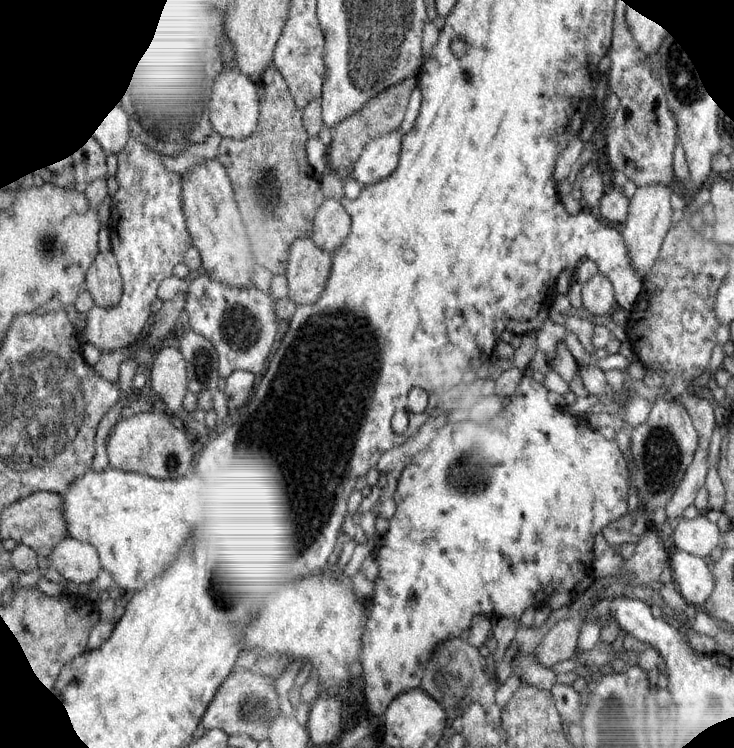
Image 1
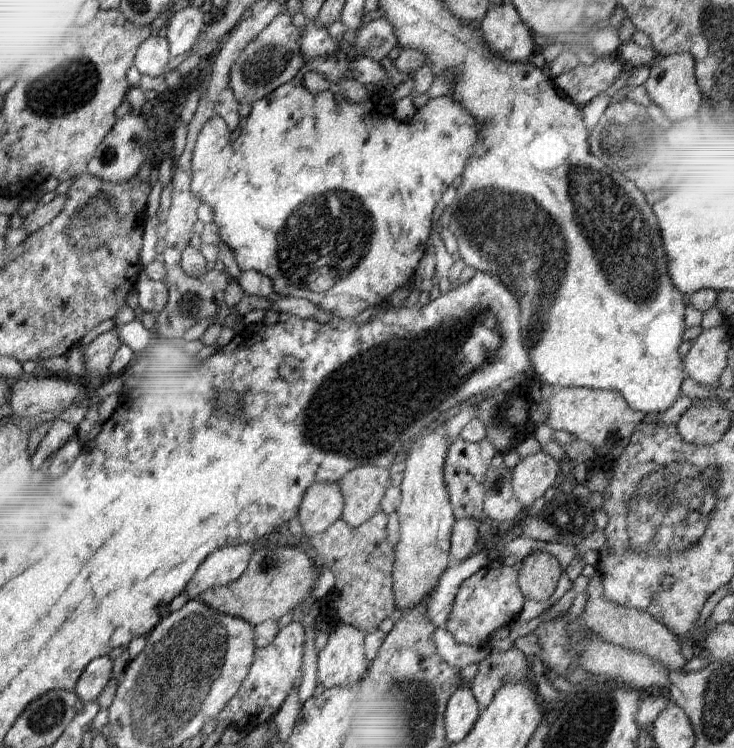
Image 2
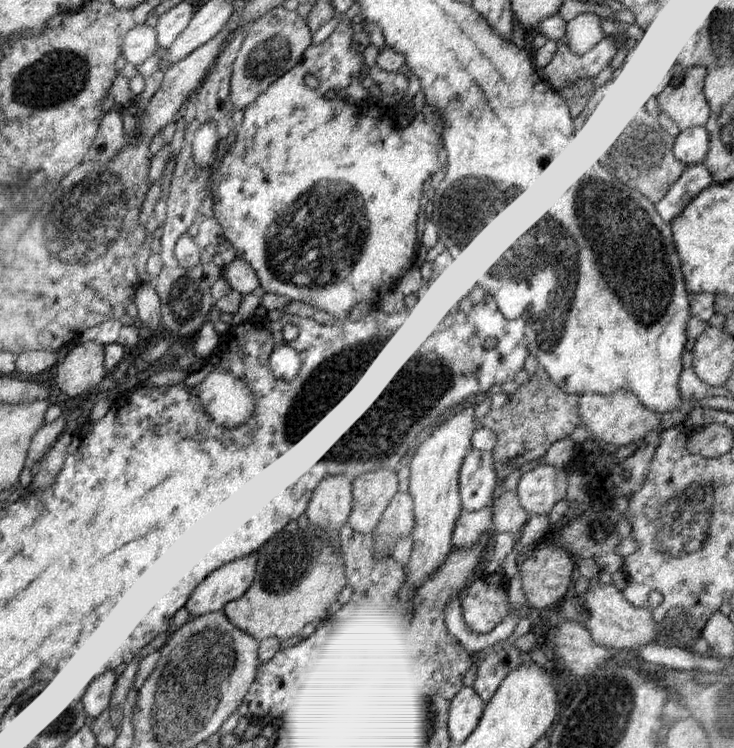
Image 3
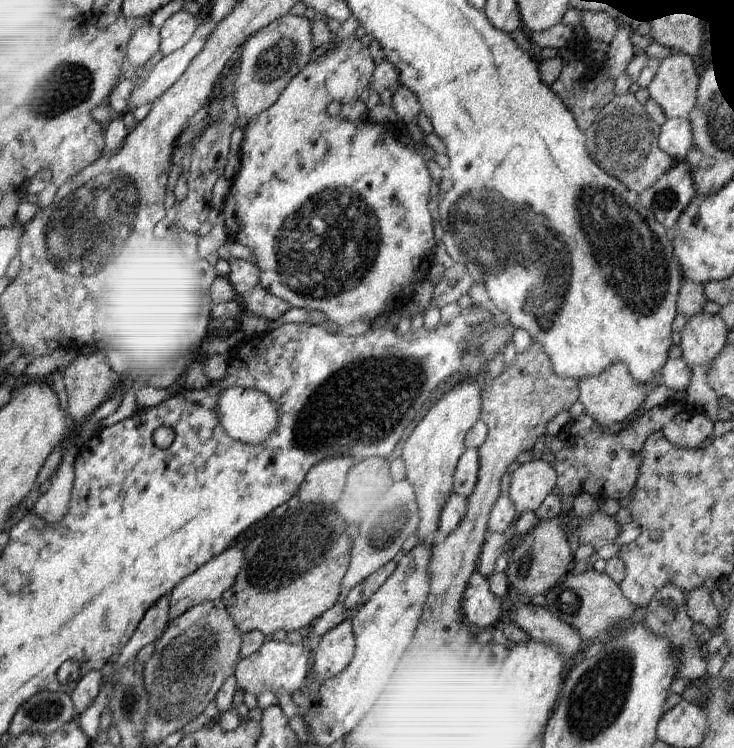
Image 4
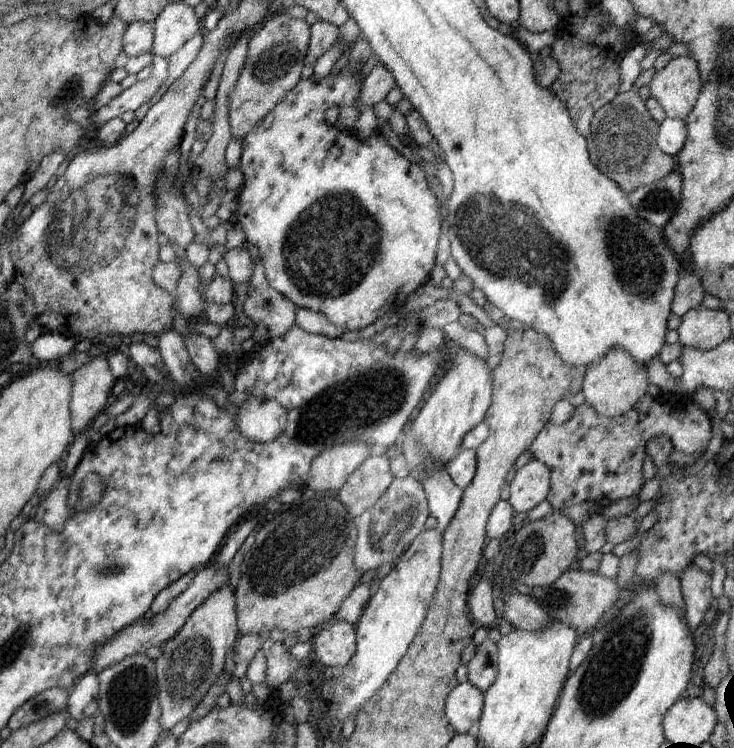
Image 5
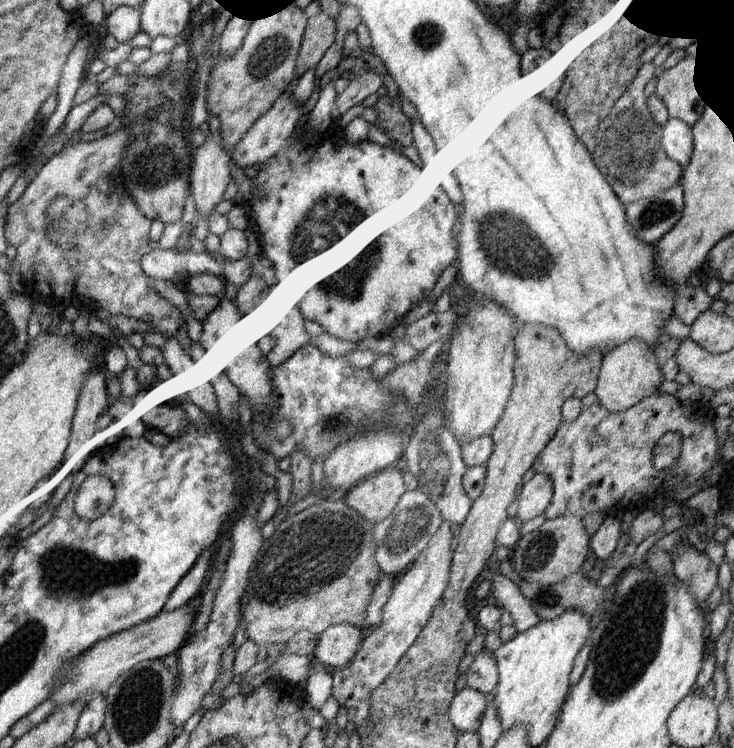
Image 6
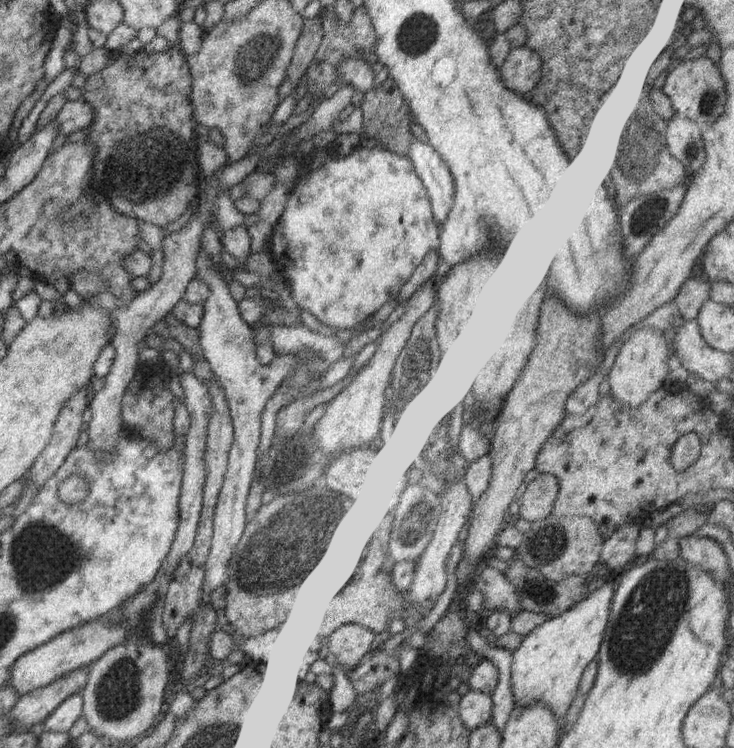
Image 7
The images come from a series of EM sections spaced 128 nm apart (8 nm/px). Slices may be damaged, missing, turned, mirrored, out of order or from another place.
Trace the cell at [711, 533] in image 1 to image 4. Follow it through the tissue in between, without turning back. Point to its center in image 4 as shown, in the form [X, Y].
[145, 45]

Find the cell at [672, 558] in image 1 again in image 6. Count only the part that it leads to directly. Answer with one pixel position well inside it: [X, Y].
[167, 14]

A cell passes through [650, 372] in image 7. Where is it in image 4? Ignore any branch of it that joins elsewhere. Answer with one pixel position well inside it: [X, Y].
[610, 399]

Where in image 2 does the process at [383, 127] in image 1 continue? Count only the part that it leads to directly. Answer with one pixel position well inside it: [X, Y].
[278, 578]

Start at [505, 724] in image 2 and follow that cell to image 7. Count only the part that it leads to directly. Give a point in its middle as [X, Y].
[547, 667]

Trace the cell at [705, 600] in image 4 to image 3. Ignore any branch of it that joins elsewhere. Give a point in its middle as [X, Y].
[720, 632]

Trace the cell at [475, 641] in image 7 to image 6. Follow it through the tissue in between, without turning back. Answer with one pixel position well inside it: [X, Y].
[490, 731]

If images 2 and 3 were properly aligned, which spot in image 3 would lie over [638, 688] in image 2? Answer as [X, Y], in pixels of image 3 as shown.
[647, 697]

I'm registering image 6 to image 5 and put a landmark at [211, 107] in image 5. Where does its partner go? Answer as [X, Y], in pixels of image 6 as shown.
[204, 99]

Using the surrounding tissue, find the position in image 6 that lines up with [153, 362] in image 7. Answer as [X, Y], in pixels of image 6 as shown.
[163, 363]

